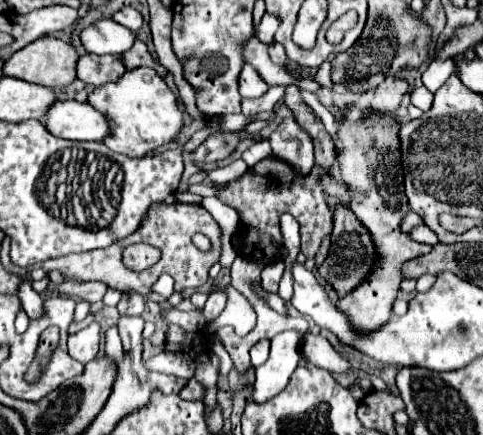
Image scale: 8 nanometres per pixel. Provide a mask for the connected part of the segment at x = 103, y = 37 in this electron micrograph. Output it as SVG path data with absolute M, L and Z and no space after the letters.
M101 20L101 22L95 22L89 28L85 28L81 32L81 40L83 40L83 46L87 48L87 52L119 56L135 44L137 34L131 32L129 28L117 24L115 20Z

